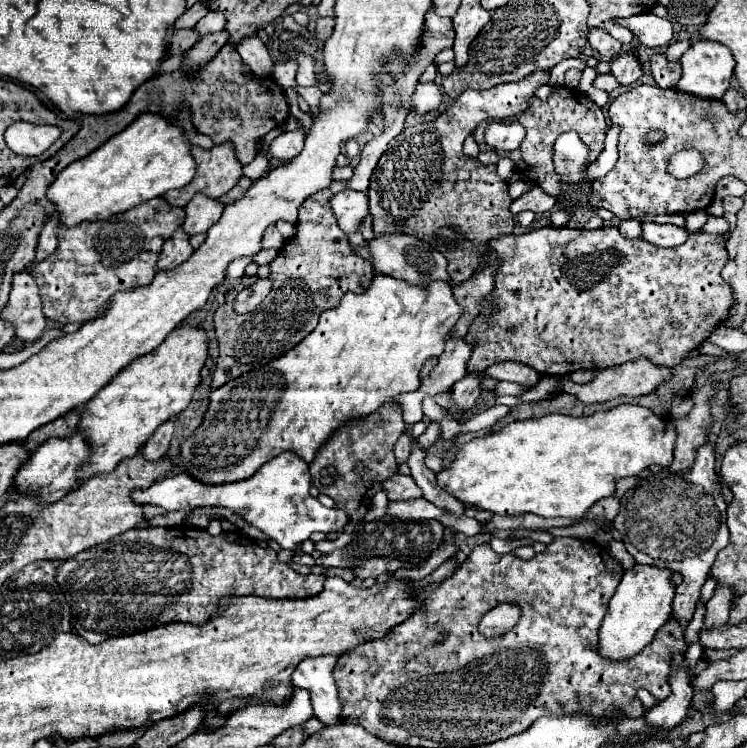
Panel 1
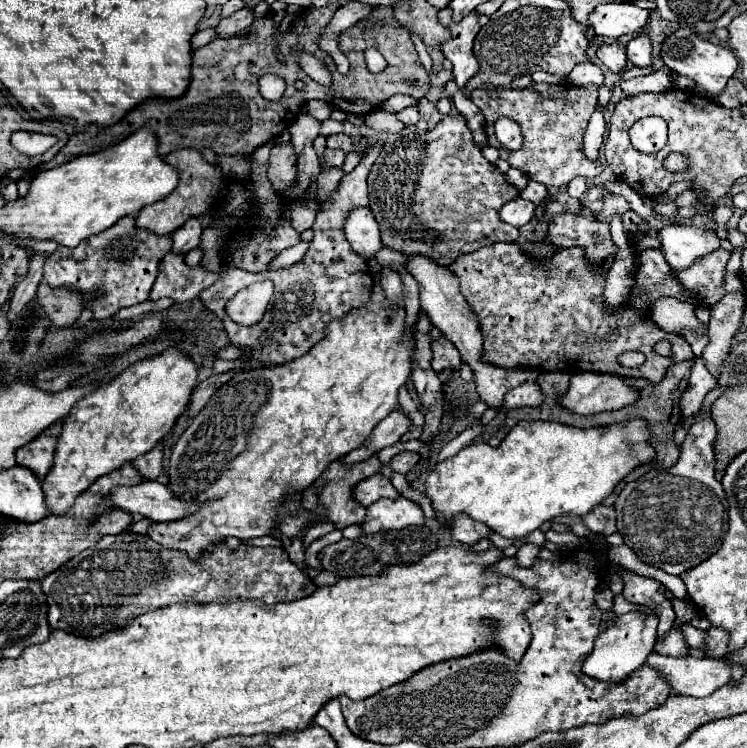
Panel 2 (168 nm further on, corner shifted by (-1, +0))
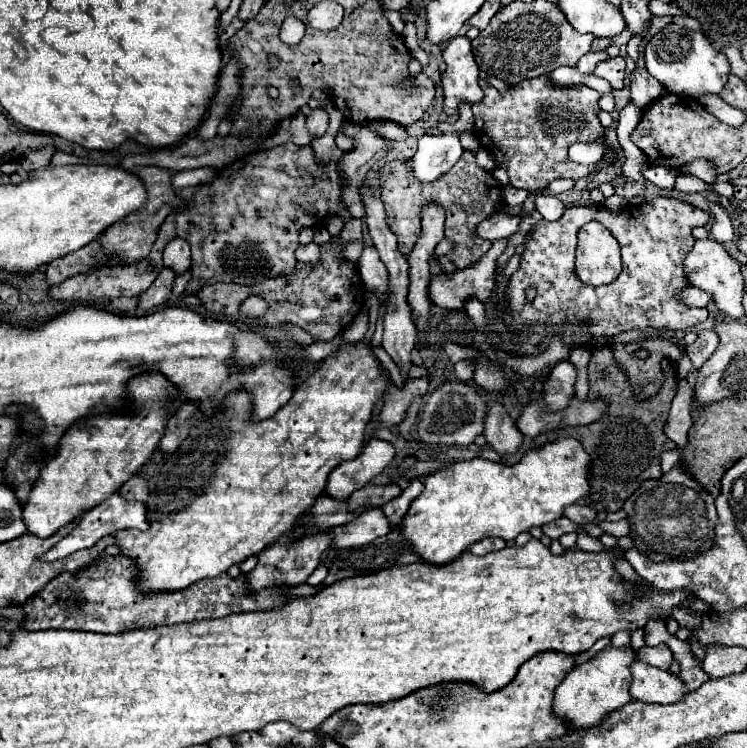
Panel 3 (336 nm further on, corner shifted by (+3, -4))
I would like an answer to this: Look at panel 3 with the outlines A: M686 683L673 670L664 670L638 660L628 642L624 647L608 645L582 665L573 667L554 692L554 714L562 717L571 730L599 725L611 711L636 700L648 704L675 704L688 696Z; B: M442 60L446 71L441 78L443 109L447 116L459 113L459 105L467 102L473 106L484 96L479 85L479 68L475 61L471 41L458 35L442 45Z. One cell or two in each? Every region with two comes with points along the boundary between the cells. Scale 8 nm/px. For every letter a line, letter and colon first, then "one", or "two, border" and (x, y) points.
A: two, border (637, 660), (630, 667), (631, 682), (628, 692), (632, 700)
B: one

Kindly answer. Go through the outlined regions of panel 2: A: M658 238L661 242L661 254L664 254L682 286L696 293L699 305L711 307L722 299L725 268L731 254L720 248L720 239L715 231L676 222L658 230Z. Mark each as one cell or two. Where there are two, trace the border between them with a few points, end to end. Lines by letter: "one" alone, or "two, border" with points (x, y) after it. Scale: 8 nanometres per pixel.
A: two, border (719, 248), (715, 248), (686, 268), (675, 272)

